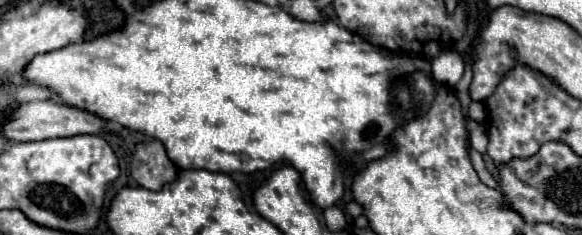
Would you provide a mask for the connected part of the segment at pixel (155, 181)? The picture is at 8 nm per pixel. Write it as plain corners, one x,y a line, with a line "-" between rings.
149,140
137,144
131,160
131,176
137,180
139,186
159,190
163,184
175,180
177,168
167,158
163,144
159,140

